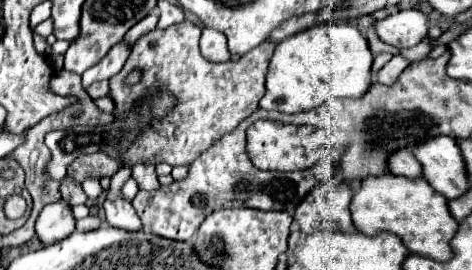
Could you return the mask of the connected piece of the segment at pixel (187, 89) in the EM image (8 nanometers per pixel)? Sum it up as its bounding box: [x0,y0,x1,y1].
[109,21,275,167]

